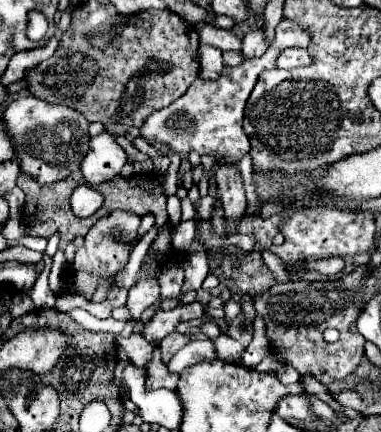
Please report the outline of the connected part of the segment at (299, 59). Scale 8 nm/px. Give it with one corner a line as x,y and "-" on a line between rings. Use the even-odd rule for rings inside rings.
286,48
278,58
278,68
298,68
310,66
310,54
302,48

